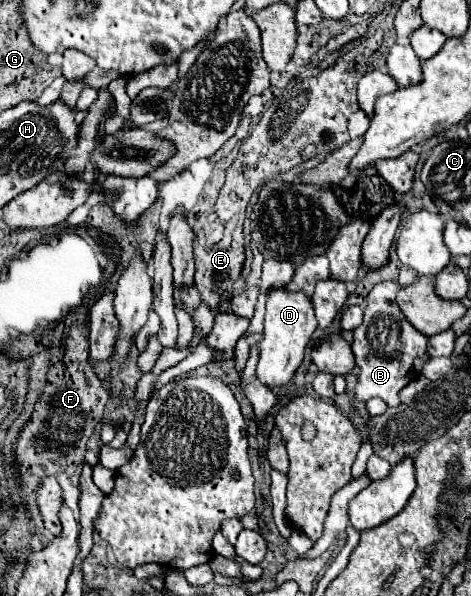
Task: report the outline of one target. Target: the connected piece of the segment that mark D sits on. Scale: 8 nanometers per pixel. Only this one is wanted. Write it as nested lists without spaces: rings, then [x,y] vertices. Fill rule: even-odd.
[[[284,289],[270,291],[268,301],[266,301],[264,339],[258,345],[260,347],[260,359],[258,359],[256,375],[258,375],[260,383],[270,387],[272,391],[288,385],[294,379],[298,367],[302,365],[306,345],[310,343],[316,327],[318,325],[316,325],[316,317],[312,311],[312,303],[302,291],[296,291],[296,293],[290,293]]]

